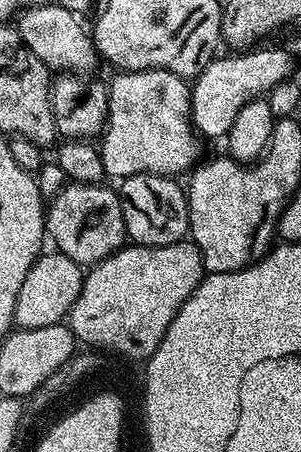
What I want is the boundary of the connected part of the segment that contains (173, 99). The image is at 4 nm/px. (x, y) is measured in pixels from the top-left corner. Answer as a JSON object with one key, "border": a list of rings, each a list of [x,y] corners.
{"border":[[[146,69],[145,71],[125,71],[116,73],[113,79],[108,83],[108,121],[104,124],[102,134],[98,139],[102,165],[104,166],[105,176],[112,177],[116,175],[117,180],[128,178],[129,175],[166,175],[169,177],[180,177],[180,174],[191,172],[193,168],[201,162],[200,143],[201,136],[195,127],[192,126],[192,92],[190,90],[189,80],[178,77],[166,69]]]}

